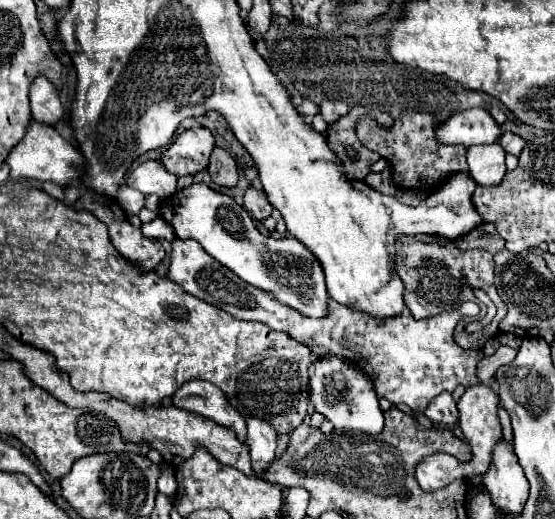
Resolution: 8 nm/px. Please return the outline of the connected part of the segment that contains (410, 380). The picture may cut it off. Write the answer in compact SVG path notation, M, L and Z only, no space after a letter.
M179 240L171 242L171 262L167 276L171 282L179 284L191 296L213 304L235 318L257 320L273 330L283 330L291 334L297 342L311 348L315 360L325 354L335 354L361 366L369 378L373 378L375 392L379 398L387 398L395 406L409 406L415 412L423 412L425 406L441 392L453 392L457 386L475 386L477 384L477 362L483 358L483 350L465 350L455 344L453 332L455 326L465 316L477 316L477 302L461 302L453 312L441 312L433 318L415 320L409 312L389 318L385 322L369 318L367 314L353 312L343 304L329 300L329 314L325 318L303 318L299 312L293 312L289 306L277 302L271 294L243 282L215 258L209 258L201 250L199 242Z

